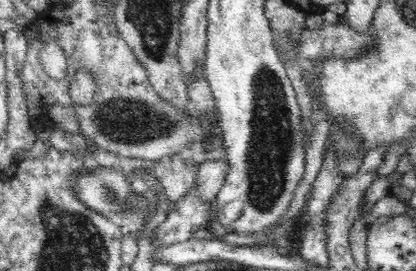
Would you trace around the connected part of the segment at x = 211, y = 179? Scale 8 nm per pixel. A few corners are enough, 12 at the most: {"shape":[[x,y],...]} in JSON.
{"shape":[[226,157],[199,164],[197,195],[205,203],[216,201]]}

